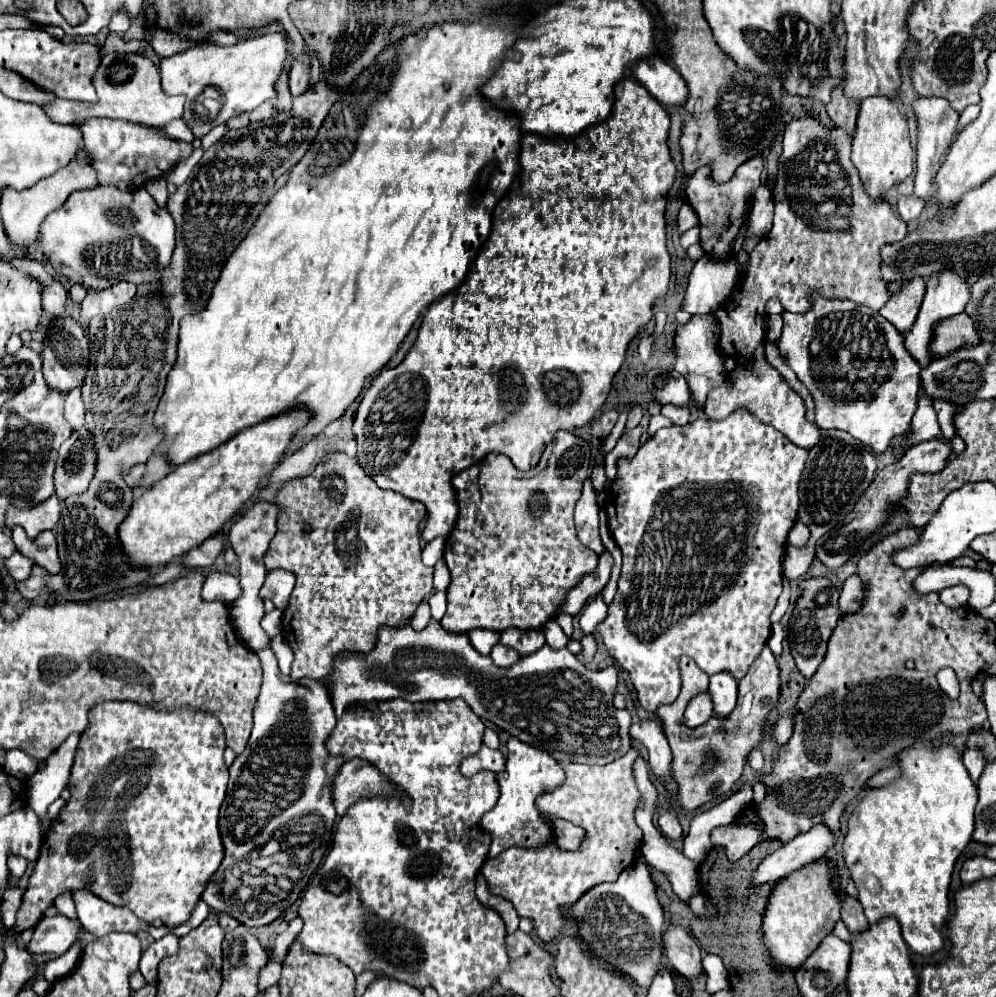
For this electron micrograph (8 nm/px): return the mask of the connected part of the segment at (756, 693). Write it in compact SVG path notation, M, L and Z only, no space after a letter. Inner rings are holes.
M765 645L759 659L751 665L749 675L739 681L739 699L737 699L737 705L731 711L731 715L729 717L715 715L705 727L691 729L685 725L683 713L685 713L689 699L705 689L705 673L699 671L699 667L687 657L681 657L679 667L681 667L681 679L683 679L681 693L671 705L661 707L657 711L657 715L665 723L665 735L669 739L671 753L673 753L671 773L677 783L675 803L683 811L695 811L697 807L701 807L705 803L731 795L731 789L735 787L737 779L743 775L743 767L749 761L749 753L755 747L759 747L759 743L761 743L761 735L763 735L763 729L767 727L769 713L779 705L779 697L781 697L781 675L779 673L781 671L779 671L779 663L777 663L777 657L773 655L771 647ZM707 751L713 751L713 755L719 755L719 769L715 769L711 775L695 775L695 771L699 771L699 763L703 763L703 755Z

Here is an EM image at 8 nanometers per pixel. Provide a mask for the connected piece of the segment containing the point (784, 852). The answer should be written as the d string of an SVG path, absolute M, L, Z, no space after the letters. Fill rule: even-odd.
M813 825L807 833L799 833L775 853L767 855L753 875L753 883L779 881L785 875L825 857L835 847L835 831L827 825Z

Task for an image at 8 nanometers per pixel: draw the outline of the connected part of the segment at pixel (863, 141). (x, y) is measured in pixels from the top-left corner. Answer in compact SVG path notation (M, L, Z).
M867 97L859 107L857 129L853 135L851 161L859 171L865 191L873 199L887 195L891 187L905 181L913 173L913 149L909 143L907 117L899 111L899 103L887 97Z

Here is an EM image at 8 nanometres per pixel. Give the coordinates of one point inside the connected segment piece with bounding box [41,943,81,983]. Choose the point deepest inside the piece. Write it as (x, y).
(63, 965)

